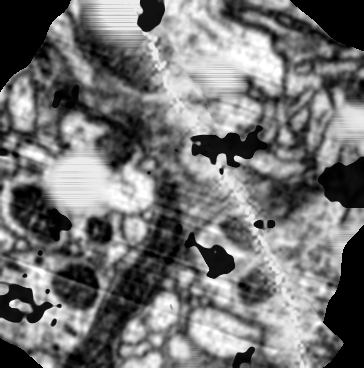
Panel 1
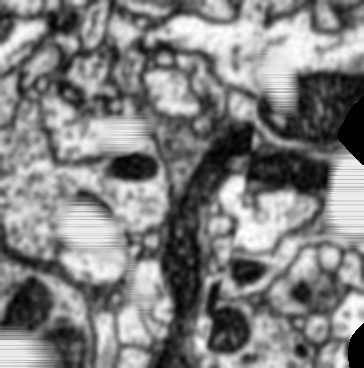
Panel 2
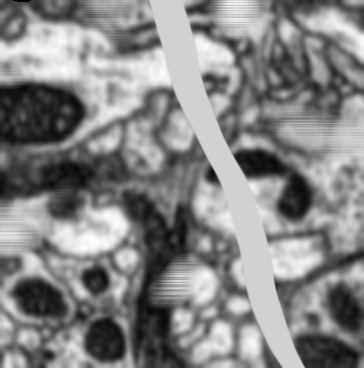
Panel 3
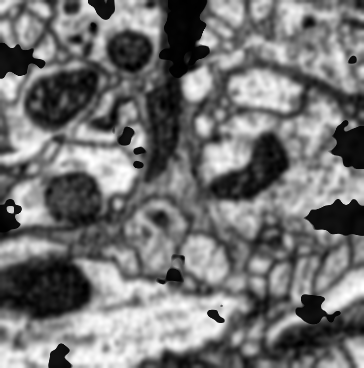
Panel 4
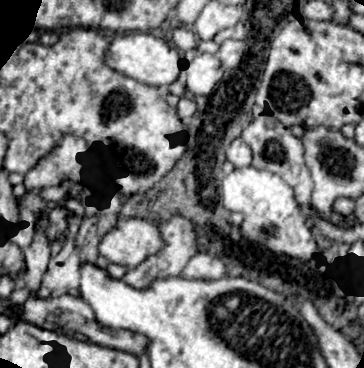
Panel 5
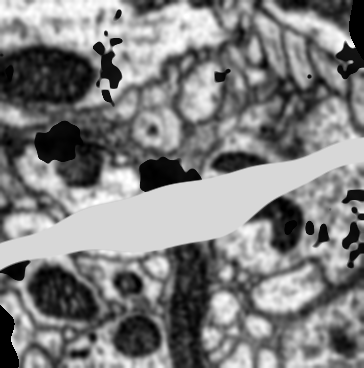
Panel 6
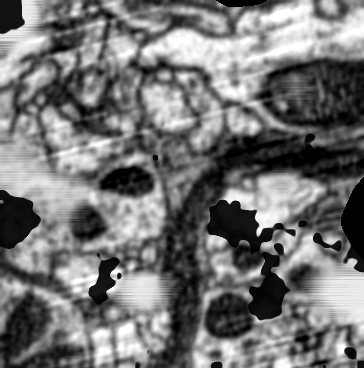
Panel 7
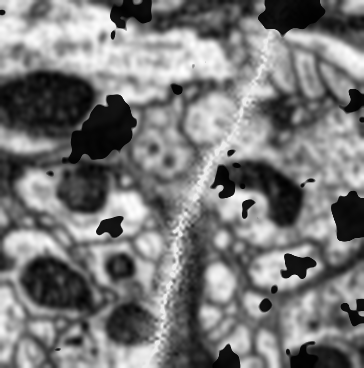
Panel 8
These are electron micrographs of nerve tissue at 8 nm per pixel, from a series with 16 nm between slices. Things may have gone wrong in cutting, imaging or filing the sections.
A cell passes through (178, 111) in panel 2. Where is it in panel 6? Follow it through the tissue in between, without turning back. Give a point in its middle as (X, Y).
(202, 95)

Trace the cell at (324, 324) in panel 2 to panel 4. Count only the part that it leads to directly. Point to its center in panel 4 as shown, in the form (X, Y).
(45, 51)

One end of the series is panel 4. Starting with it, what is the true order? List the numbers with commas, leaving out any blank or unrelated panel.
4, 8, 6, 1, 3, 5, 7, 2

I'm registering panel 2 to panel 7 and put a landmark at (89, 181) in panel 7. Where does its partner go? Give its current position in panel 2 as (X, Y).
(91, 166)

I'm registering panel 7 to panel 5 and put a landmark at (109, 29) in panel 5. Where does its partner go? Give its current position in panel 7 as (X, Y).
(42, 284)

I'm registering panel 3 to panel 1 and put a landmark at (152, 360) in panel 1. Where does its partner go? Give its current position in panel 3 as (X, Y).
(220, 331)

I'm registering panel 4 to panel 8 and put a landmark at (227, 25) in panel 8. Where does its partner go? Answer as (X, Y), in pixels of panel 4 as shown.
(231, 348)

